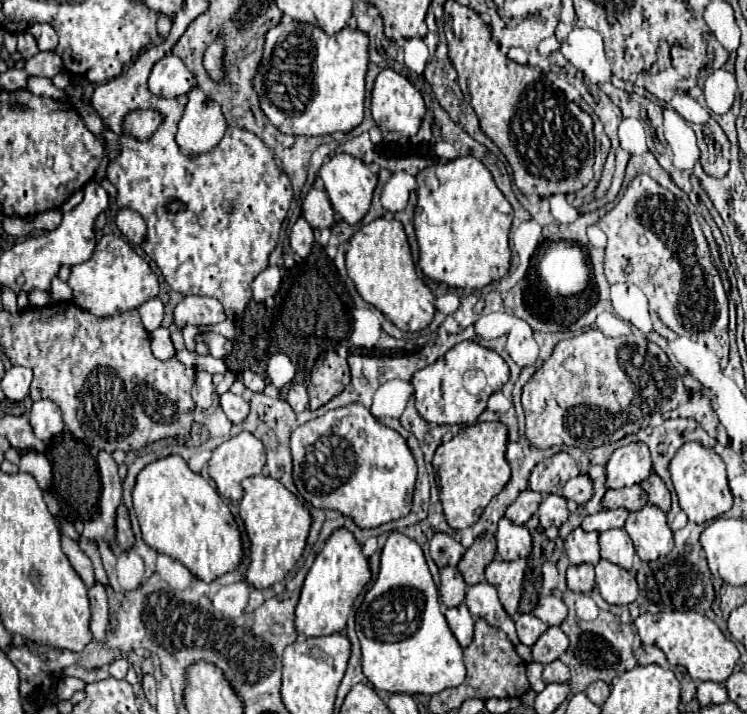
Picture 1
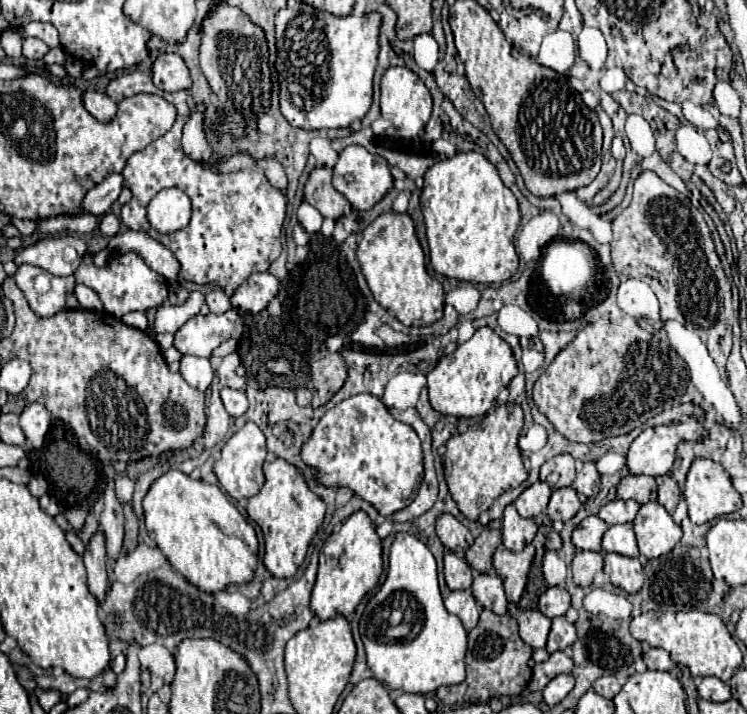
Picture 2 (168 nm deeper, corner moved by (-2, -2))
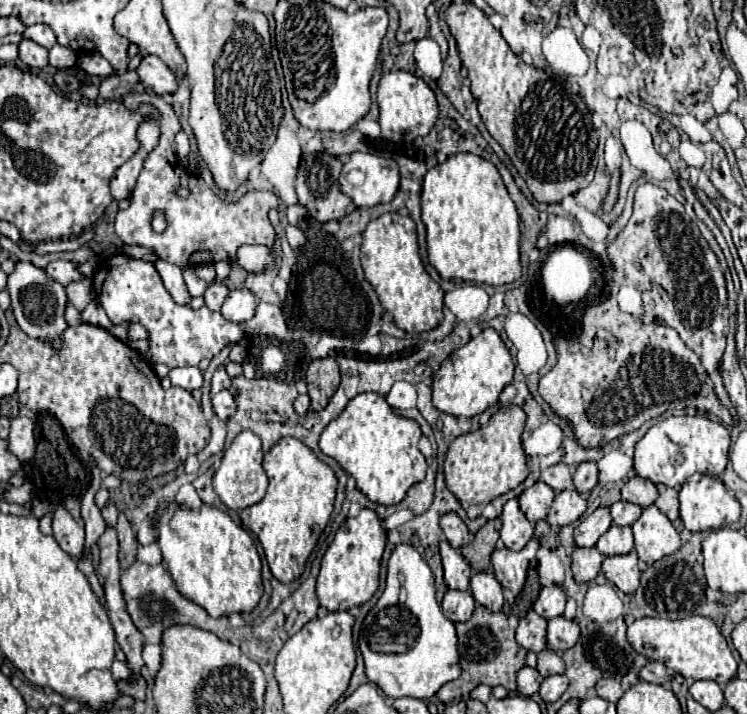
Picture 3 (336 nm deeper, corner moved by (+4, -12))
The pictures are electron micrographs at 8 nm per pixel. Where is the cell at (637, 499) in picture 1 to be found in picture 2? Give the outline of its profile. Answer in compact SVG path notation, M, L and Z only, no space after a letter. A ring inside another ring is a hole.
M624 476L616 488L620 500L636 500L646 504L656 500L656 480L652 476Z

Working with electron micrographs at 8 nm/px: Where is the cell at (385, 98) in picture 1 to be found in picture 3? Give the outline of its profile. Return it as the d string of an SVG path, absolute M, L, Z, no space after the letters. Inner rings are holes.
M392 70L382 76L378 84L378 106L382 138L390 142L414 142L418 136L426 136L438 118L438 102L432 88L406 70Z

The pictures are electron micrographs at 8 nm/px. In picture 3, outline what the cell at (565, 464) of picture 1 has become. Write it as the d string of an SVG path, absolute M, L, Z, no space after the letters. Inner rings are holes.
M554 464L554 466L548 466L542 470L540 474L540 480L546 482L548 486L552 486L556 492L562 492L562 490L572 490L572 472L566 464Z

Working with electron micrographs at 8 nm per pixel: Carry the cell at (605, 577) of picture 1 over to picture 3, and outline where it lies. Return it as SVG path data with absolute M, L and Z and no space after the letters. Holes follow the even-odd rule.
M636 552L608 556L602 562L604 576L616 584L624 594L634 594L640 584L640 568L638 568L638 556Z

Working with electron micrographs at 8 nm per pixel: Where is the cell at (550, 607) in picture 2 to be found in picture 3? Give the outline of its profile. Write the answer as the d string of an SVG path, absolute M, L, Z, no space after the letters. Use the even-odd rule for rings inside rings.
M544 586L540 590L538 600L534 602L534 612L540 614L542 618L550 620L554 616L562 616L566 604L566 594L562 586Z

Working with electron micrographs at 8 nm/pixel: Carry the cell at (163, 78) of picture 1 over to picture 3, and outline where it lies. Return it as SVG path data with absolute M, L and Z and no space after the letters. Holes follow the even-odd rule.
M146 54L140 62L140 66L136 68L136 72L138 72L144 88L154 94L160 94L160 96L172 94L178 88L174 72L158 56Z

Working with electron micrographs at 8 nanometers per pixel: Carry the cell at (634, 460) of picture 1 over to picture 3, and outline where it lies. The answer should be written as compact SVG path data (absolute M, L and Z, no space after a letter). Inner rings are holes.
M700 416L666 418L652 426L646 436L636 444L634 470L638 476L652 480L654 484L676 486L690 480L696 472L718 476L728 464L730 432L720 422Z

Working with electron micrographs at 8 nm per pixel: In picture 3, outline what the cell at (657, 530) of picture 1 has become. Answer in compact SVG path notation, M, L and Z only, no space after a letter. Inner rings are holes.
M654 504L644 508L642 516L632 524L632 530L636 554L648 566L680 548L680 534Z

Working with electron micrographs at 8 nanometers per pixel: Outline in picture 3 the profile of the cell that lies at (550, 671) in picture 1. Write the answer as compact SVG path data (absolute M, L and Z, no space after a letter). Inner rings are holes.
M544 648L538 654L538 666L536 670L546 678L550 674L564 674L564 660L550 648Z

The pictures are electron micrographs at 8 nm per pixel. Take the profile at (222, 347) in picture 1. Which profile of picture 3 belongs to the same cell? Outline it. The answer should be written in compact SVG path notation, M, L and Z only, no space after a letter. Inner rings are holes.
M116 254L102 264L92 284L100 304L114 324L140 322L146 328L150 348L144 356L152 364L162 362L168 368L198 366L202 358L212 358L226 344L238 342L244 336L242 326L232 324L220 312L210 312L206 306L202 306L200 310L178 306L164 288L160 274L156 272L156 266L152 262Z

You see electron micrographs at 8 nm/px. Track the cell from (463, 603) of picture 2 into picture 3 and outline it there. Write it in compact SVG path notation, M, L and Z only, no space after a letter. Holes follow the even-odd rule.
M448 590L444 594L444 600L442 600L442 612L448 620L452 622L466 622L470 620L472 612L474 612L474 598L468 590L460 592L460 590Z

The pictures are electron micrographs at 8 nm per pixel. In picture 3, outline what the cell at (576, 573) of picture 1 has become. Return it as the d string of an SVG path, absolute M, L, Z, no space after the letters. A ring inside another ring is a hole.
M576 548L572 552L572 574L578 582L590 582L598 576L604 556L592 548Z

